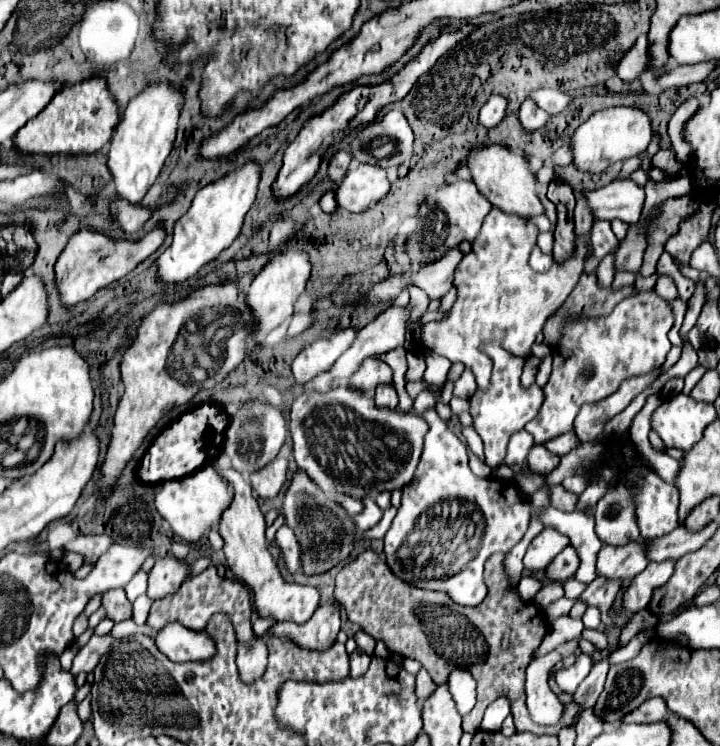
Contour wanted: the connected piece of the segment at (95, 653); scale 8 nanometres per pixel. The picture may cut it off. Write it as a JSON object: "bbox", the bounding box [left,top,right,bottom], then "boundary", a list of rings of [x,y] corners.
{"bbox":[71,634,115,676],"boundary":[[[95,634],[95,636],[91,636],[91,640],[79,650],[79,654],[73,660],[73,666],[71,666],[73,674],[77,676],[79,672],[91,672],[97,666],[99,658],[105,652],[109,652],[113,642],[115,642],[115,638],[111,634],[103,634],[103,636]]]}

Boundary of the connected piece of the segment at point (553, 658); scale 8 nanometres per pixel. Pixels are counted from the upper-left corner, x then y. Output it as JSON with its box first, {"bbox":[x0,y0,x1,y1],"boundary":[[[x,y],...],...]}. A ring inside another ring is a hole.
{"bbox":[526,638,579,726],"boundary":[[[579,638],[569,640],[551,650],[549,654],[535,658],[526,669],[526,704],[531,718],[537,724],[549,726],[559,722],[563,714],[563,704],[557,700],[557,696],[551,690],[547,690],[547,672],[559,662],[559,658],[575,654],[577,648],[579,648]]]}

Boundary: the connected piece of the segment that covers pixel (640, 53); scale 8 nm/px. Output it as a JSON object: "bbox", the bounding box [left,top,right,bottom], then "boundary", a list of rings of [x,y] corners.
{"bbox":[615,36,647,80],"boundary":[[[639,36],[637,42],[625,52],[625,56],[619,60],[615,74],[621,80],[635,80],[647,70],[647,36]]]}

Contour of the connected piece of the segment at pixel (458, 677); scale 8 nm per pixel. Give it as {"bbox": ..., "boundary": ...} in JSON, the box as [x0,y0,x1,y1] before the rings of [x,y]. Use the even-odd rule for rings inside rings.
{"bbox":[448,668,476,716],"boundary":[[[453,668],[448,682],[449,690],[457,702],[457,710],[465,716],[476,704],[476,682],[467,668]]]}

